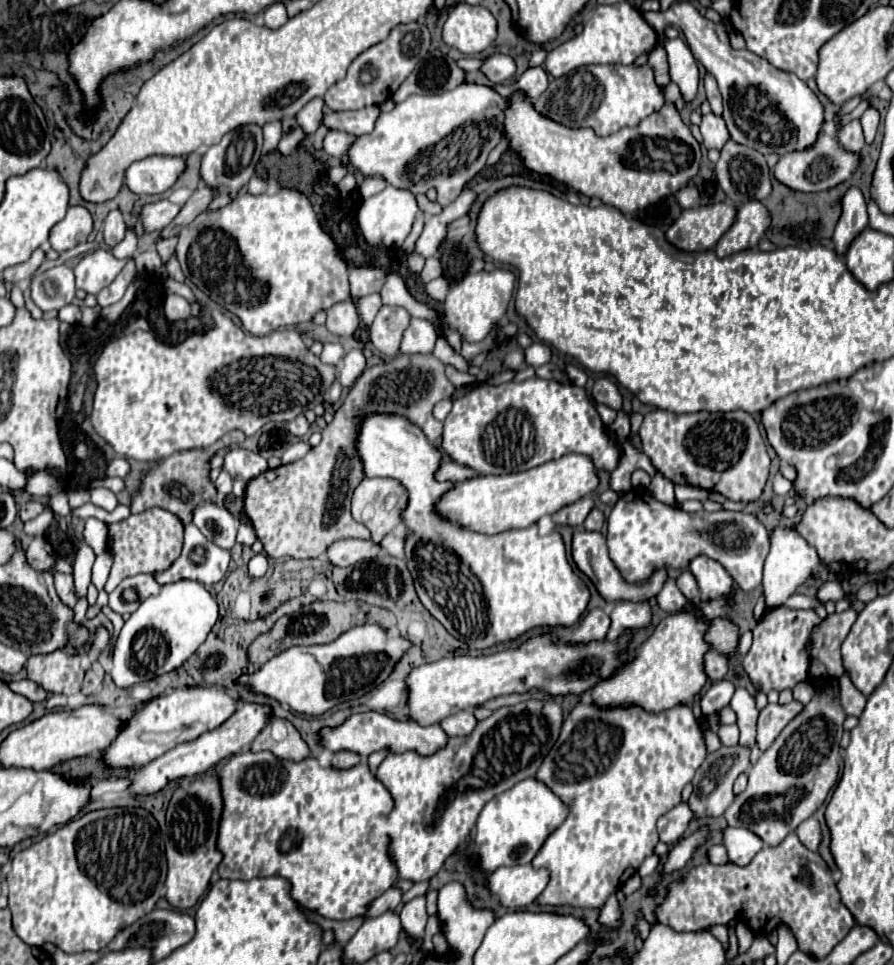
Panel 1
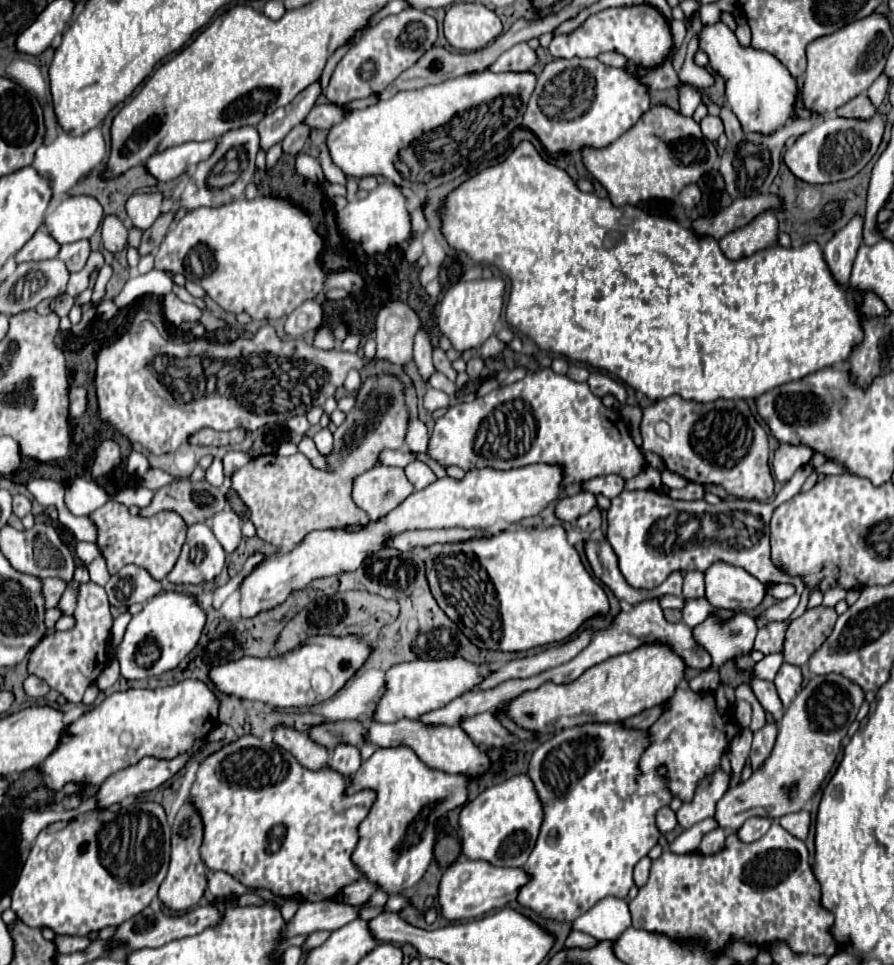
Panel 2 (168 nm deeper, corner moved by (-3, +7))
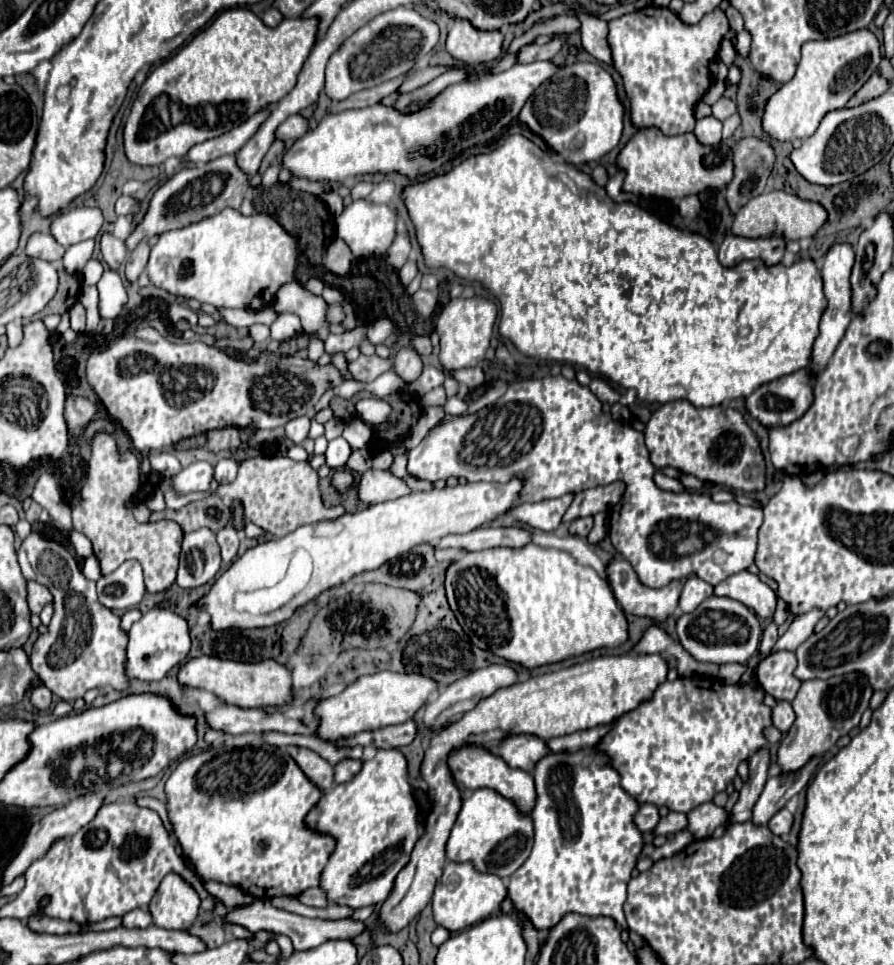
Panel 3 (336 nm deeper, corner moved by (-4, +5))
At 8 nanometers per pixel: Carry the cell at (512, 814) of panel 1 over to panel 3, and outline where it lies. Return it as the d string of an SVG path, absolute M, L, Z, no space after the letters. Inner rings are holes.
M475 789L463 801L457 821L445 845L447 859L453 863L471 861L479 873L491 873L509 879L529 857L533 845L533 821L521 815L511 801L493 789Z

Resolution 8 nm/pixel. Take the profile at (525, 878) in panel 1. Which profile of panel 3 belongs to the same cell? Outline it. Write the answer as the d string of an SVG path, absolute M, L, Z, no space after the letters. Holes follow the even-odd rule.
M447 863L443 867L443 875L437 881L435 895L433 895L433 917L435 923L449 929L449 931L463 931L487 917L491 917L501 901L507 897L505 883L489 873L475 873L471 863Z

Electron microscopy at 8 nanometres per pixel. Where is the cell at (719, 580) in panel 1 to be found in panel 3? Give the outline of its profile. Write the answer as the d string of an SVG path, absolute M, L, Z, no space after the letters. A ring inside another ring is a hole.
M739 571L727 577L727 581L721 581L715 587L715 595L725 595L741 601L743 605L753 609L761 619L771 619L777 607L775 591L763 581L759 581L757 575L747 571Z

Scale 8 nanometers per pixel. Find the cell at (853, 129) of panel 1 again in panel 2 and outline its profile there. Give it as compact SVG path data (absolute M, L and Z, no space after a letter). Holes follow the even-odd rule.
M862 93L862 95L850 99L846 105L842 105L842 107L836 111L838 117L846 117L846 119L862 119L862 121L872 119L876 113L878 113L878 111L872 107L872 103L870 103L870 99L866 97L866 93Z

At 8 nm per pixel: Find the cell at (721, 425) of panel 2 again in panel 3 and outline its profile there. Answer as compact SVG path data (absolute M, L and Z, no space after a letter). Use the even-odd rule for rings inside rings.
M687 399L671 401L651 415L643 433L655 469L675 467L681 473L731 491L765 489L765 457L755 433L737 409L725 405L695 407Z

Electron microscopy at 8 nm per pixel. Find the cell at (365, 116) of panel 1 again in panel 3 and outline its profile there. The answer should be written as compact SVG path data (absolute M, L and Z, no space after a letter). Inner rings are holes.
M289 115L275 131L275 139L283 141L285 145L291 145L291 141L295 141L295 137L301 137L307 131L307 119L303 119L301 115Z

